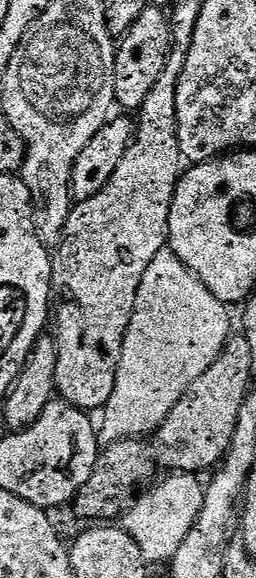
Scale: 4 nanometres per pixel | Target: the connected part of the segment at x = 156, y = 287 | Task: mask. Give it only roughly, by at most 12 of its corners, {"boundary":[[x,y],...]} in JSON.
{"boundary":[[164,250],[144,270],[100,436],[157,432],[232,335]]}

